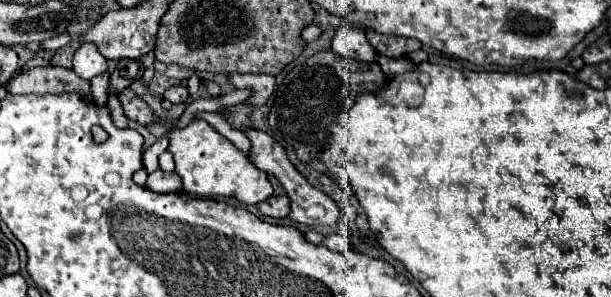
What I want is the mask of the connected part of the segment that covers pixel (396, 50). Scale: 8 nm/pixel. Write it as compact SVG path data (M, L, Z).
M365 29L367 41L377 49L377 53L387 57L405 57L409 51L421 49L421 43L417 39L409 37L397 37L397 35L383 35L373 29Z

